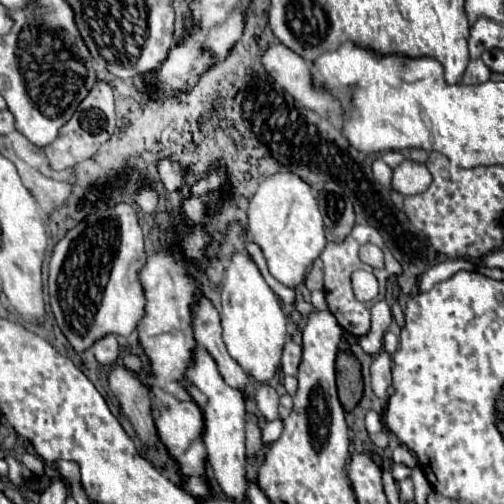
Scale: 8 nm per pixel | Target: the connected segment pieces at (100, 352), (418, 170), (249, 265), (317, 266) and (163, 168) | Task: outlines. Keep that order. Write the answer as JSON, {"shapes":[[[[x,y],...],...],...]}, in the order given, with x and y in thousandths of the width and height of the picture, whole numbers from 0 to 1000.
{"shapes":[[[[224,661],[192,673],[181,692],[185,692],[185,700],[200,724],[224,724],[228,712],[236,708],[236,681],[232,681]]],[[[804,315],[780,339],[776,375],[788,379],[788,383],[796,383],[800,391],[839,383],[851,367],[855,367],[855,343],[847,339],[847,331],[835,327],[835,323],[823,323],[815,315]]],[[[462,502],[442,550],[438,577],[438,641],[442,677],[454,704],[514,760],[530,760],[558,716],[558,696],[569,669],[569,629],[554,609],[550,585],[526,562],[502,514],[486,502]]],[[[625,514],[621,518],[621,530],[605,554],[605,565],[613,577],[625,577],[625,573],[641,573],[641,522],[637,514]]],[[[323,312],[312,319],[312,335],[327,379],[359,379],[371,371],[371,331],[363,323]]]]}

